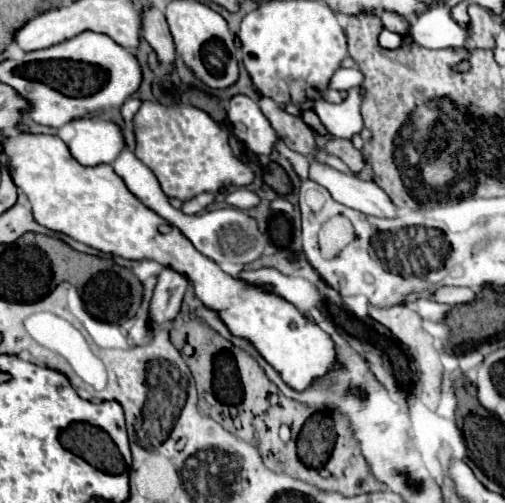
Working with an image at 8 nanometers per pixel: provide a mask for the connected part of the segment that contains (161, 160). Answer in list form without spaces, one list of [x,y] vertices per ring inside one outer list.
[[[144,101],[134,117],[136,157],[154,171],[164,193],[188,201],[198,193],[216,193],[230,185],[248,185],[254,173],[232,155],[228,133],[202,109],[192,105],[160,105]]]

